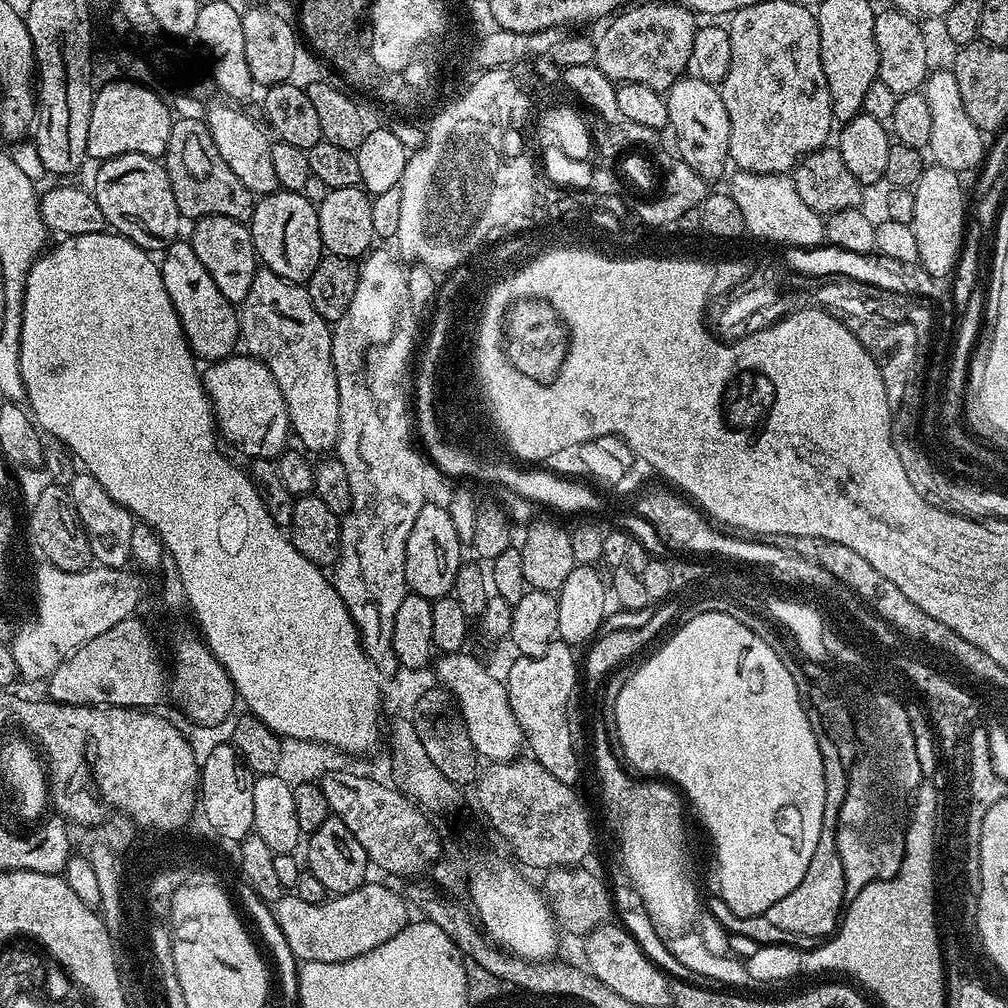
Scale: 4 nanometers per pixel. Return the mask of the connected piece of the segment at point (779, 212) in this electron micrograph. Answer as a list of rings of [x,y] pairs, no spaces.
[[[737,171],[735,175],[730,195],[734,198],[734,202],[738,202],[740,208],[743,208],[744,220],[748,221],[749,229],[766,237],[769,245],[784,244],[783,246],[793,248],[812,248],[825,243],[825,217],[810,210],[810,206],[802,202],[791,175],[775,176],[741,171]]]

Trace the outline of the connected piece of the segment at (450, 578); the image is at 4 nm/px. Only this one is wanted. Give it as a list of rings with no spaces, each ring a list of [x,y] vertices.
[[[425,502],[422,510],[418,510],[414,530],[410,530],[410,538],[406,542],[404,577],[409,593],[431,601],[449,595],[456,587],[458,570],[462,563],[460,551],[462,545],[458,533],[454,531],[454,521],[450,518],[447,507],[443,503]]]

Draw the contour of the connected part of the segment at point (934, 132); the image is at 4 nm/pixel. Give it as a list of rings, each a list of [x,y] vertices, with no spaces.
[[[947,67],[929,71],[922,89],[926,103],[930,105],[930,142],[927,151],[932,152],[931,159],[935,163],[946,166],[946,170],[954,170],[961,174],[975,173],[983,165],[986,155],[986,134],[966,114],[966,106],[962,106],[962,94],[958,90],[958,78]]]

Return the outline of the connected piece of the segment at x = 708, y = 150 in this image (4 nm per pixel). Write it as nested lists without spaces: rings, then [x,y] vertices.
[[[685,74],[674,82],[674,86],[666,93],[668,102],[668,128],[676,135],[676,148],[679,159],[694,170],[694,174],[703,180],[715,182],[724,172],[724,167],[729,167],[728,151],[730,150],[730,118],[726,118],[726,102],[722,102],[720,89],[717,85],[702,81],[693,74]]]

